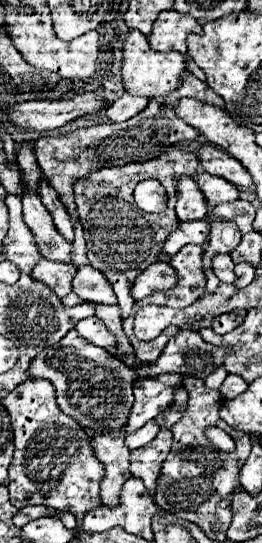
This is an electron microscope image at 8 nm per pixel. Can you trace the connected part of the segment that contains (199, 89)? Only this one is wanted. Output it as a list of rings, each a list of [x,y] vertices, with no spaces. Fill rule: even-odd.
[[[191,72],[181,74],[181,86],[173,90],[167,96],[153,96],[149,98],[149,104],[143,112],[137,116],[129,118],[125,124],[99,124],[91,128],[81,128],[75,130],[67,136],[45,136],[35,142],[35,156],[39,162],[39,168],[47,182],[55,188],[55,192],[61,196],[61,202],[69,208],[73,226],[75,226],[75,240],[73,240],[73,264],[85,266],[87,264],[87,250],[85,250],[85,236],[83,236],[83,226],[79,224],[75,202],[73,202],[73,180],[77,176],[85,176],[97,168],[111,168],[111,166],[125,166],[129,162],[145,162],[161,156],[169,146],[181,142],[181,140],[197,140],[199,132],[195,128],[189,128],[183,120],[177,118],[173,112],[173,104],[181,96],[191,96],[199,98],[207,104],[213,104],[217,108],[225,108],[221,96],[217,96],[203,80],[193,76]]]

